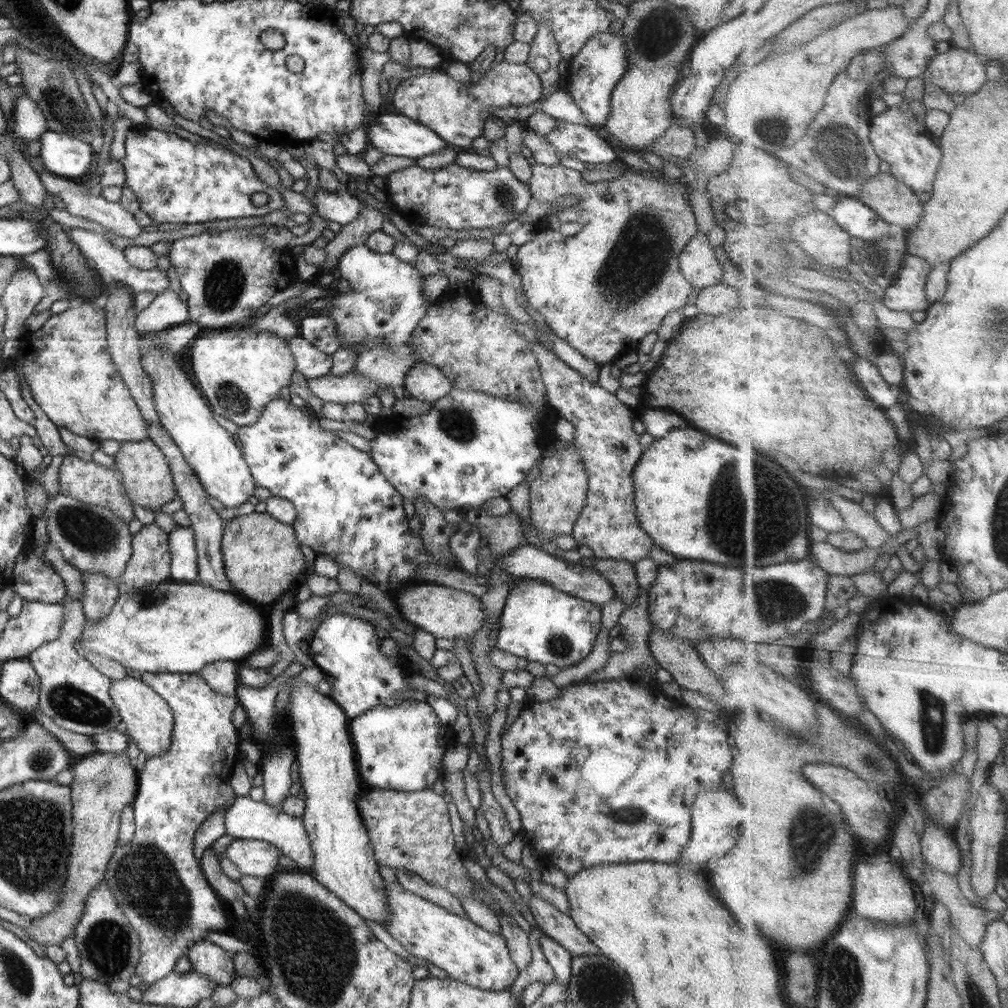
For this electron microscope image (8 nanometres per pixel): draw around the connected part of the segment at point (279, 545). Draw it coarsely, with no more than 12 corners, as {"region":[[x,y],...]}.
{"region":[[266,513],[226,521],[231,585],[273,604],[309,572],[294,528]]}

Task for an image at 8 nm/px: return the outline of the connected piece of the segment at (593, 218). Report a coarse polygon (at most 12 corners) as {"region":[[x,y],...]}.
{"region":[[531,165],[552,208],[510,262],[553,334],[600,366],[696,288],[673,172],[590,184]]}

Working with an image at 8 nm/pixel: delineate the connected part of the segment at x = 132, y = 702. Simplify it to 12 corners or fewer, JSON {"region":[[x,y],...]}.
{"region":[[142,679],[109,695],[146,756],[171,745],[170,705]]}

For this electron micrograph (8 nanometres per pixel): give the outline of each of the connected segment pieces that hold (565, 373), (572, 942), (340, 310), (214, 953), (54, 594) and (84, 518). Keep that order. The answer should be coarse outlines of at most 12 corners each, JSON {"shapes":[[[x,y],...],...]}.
{"shapes":[[[542,342],[549,408],[575,427],[588,475],[572,535],[597,559],[634,564],[640,528],[637,415]],[[532,894],[527,906],[543,935],[572,956],[592,956],[599,948],[573,918]],[[366,243],[328,297],[354,371],[402,396],[432,301],[415,265]],[[196,942],[186,955],[192,969],[219,985],[236,978],[232,954]],[[22,553],[9,585],[24,601],[66,599],[62,577],[34,553]],[[48,494],[46,533],[66,562],[112,579],[133,534],[109,508]]]}

